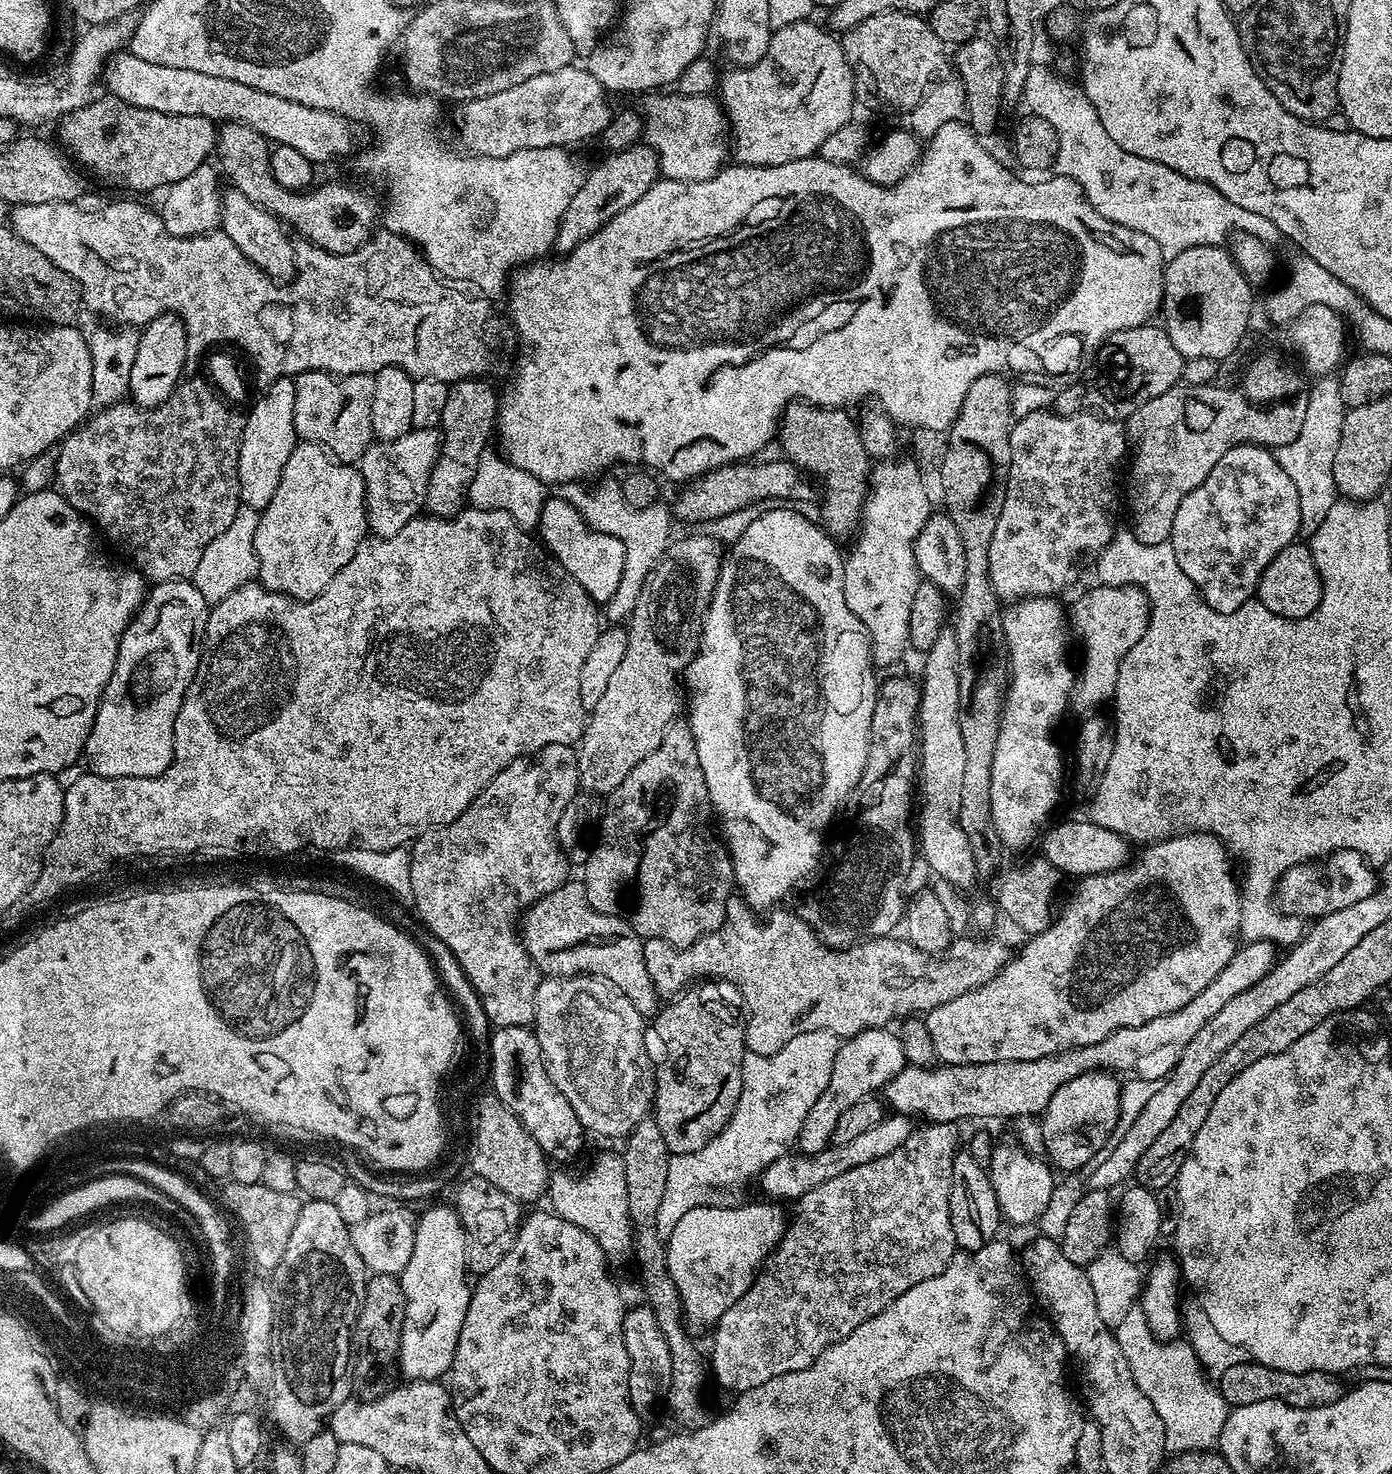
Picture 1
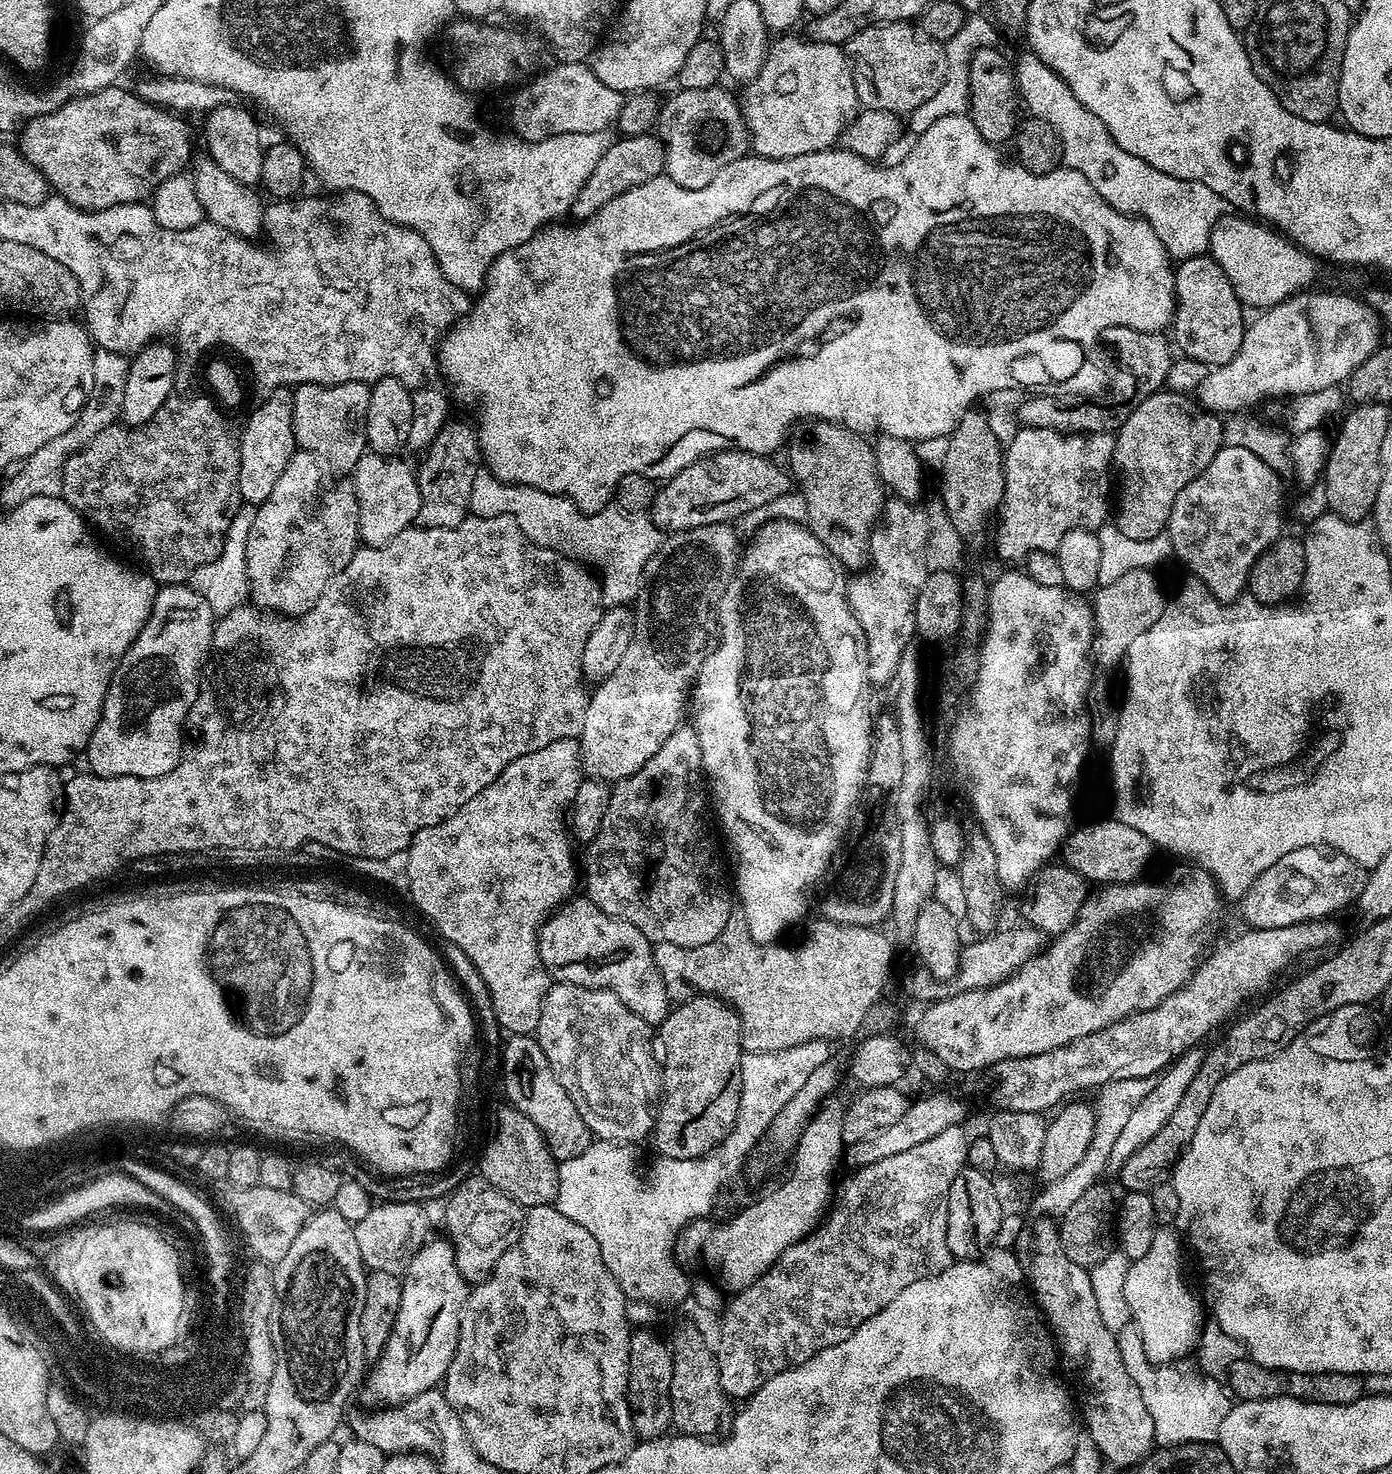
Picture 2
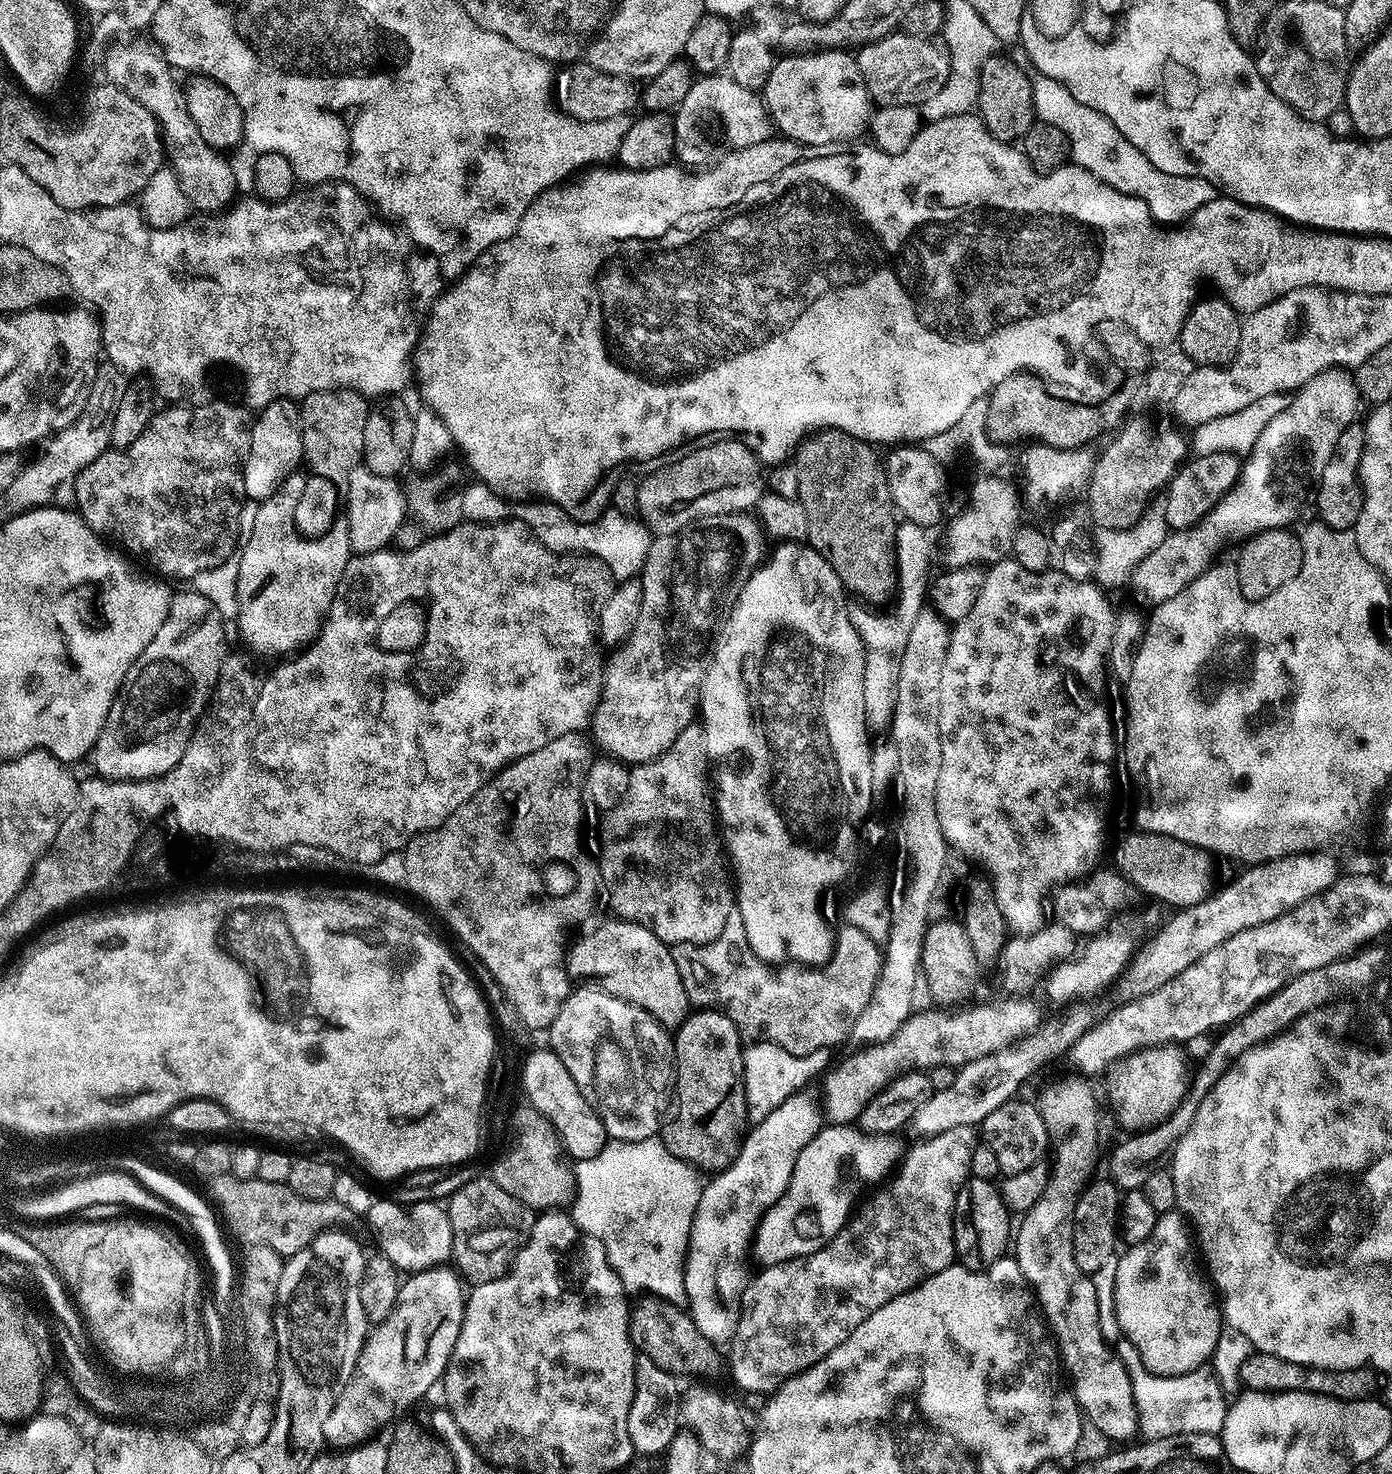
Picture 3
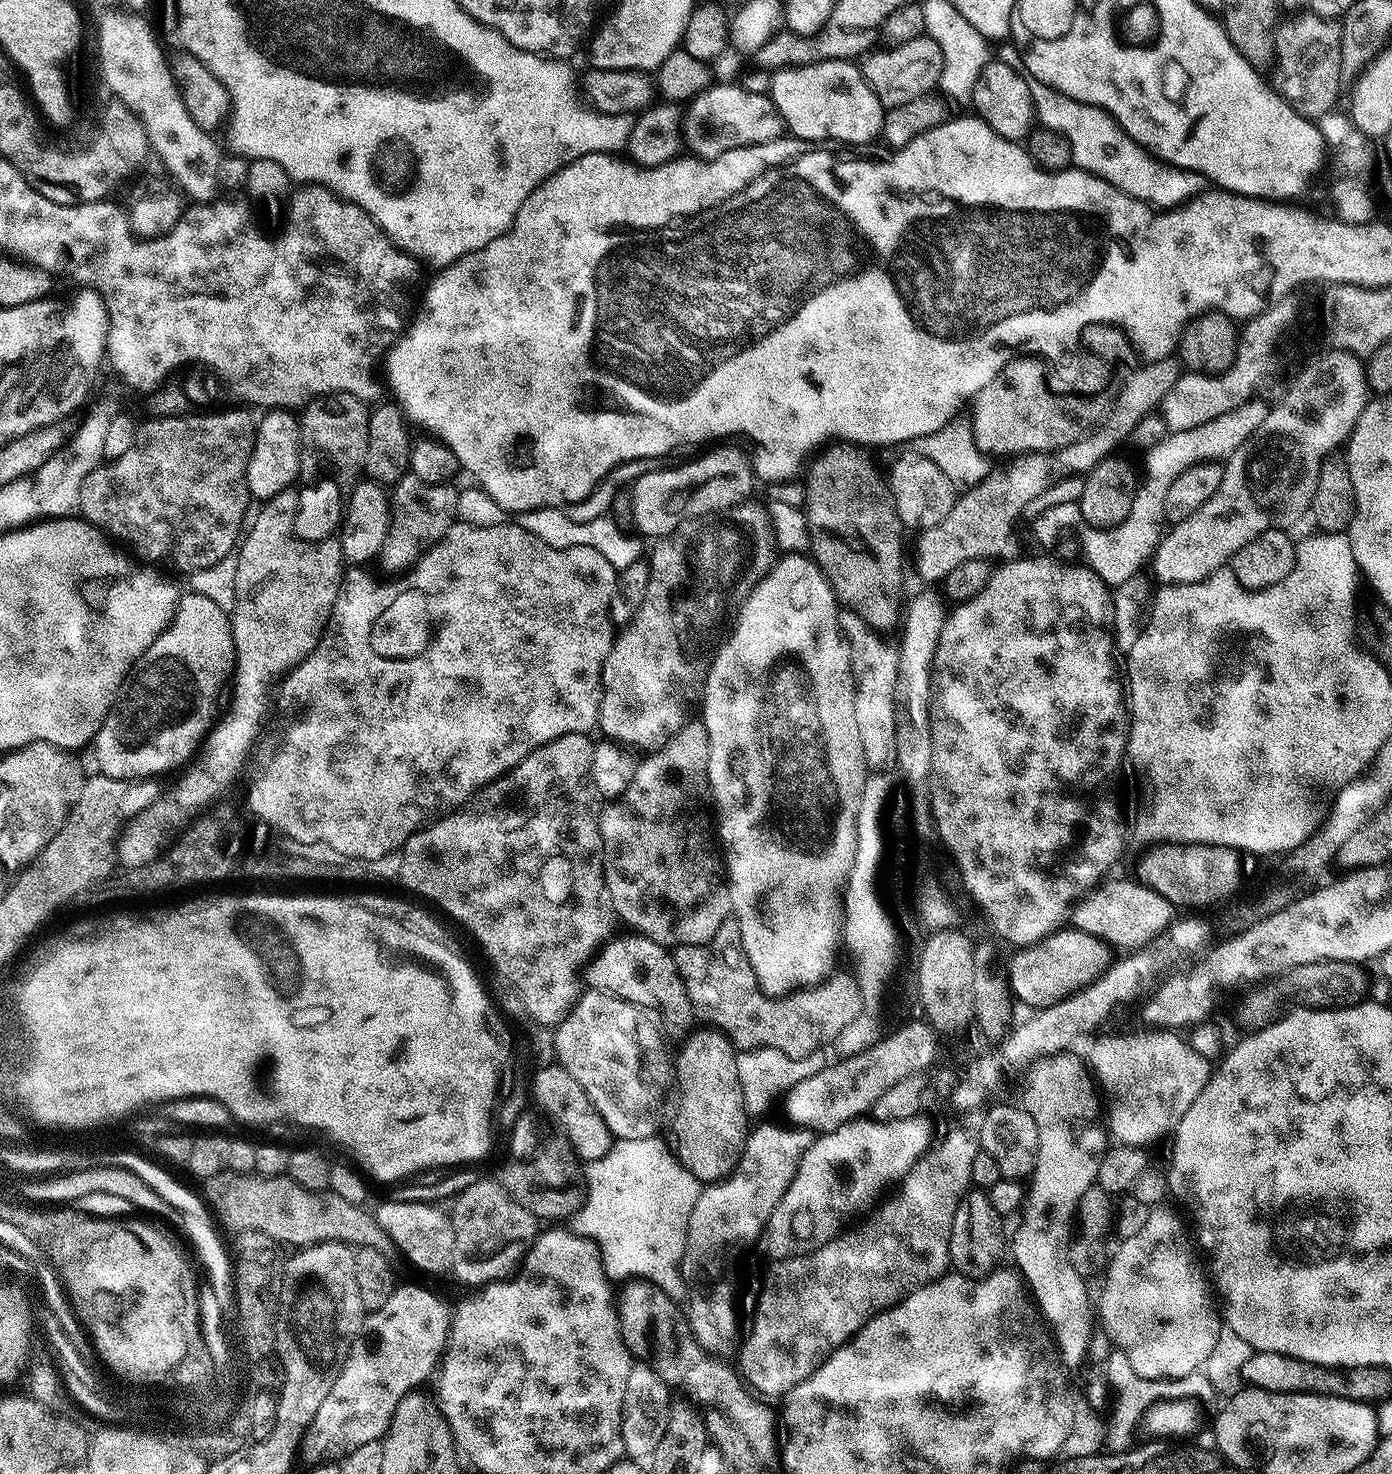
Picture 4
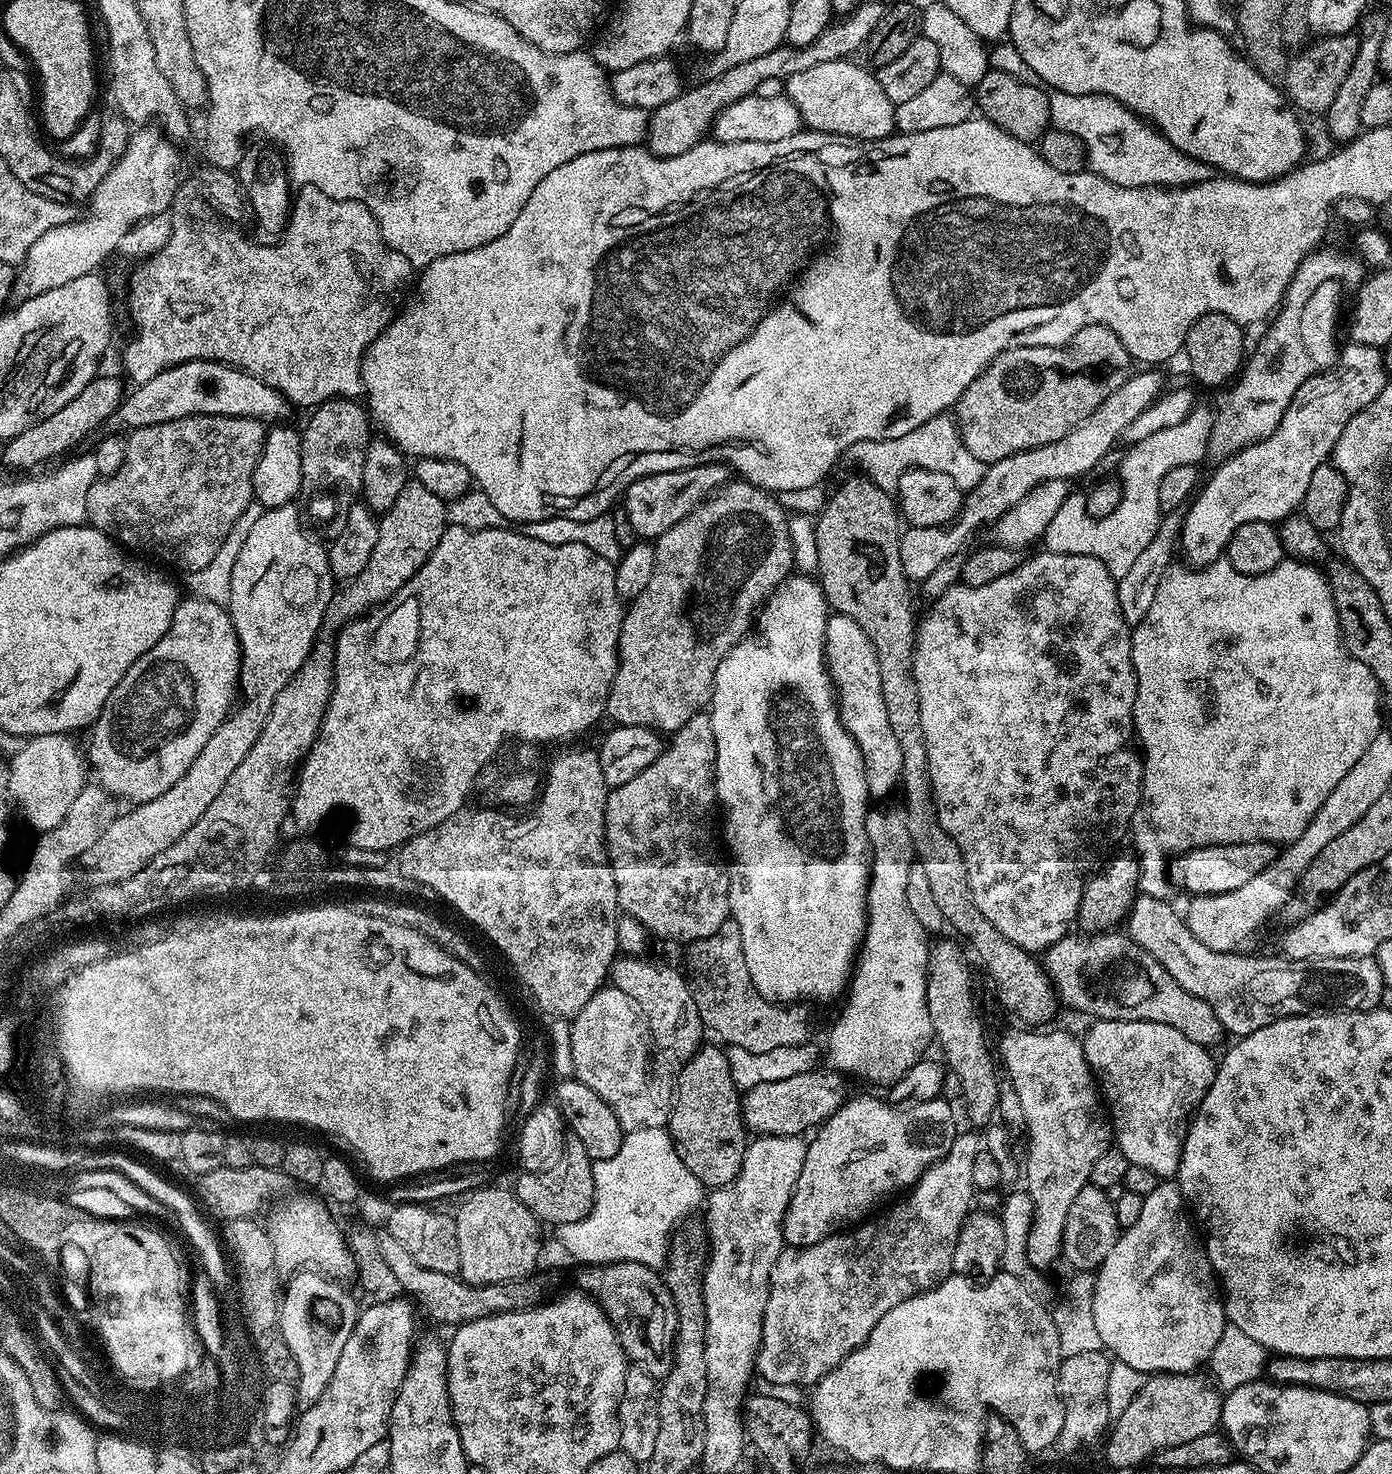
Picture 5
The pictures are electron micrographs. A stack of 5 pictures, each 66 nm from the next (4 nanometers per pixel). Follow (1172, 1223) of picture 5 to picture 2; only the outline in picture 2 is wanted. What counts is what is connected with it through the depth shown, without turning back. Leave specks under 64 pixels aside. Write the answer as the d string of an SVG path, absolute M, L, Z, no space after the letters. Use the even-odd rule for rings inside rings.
M1171 1227L1157 1230L1146 1254L1129 1263L1125 1280L1125 1300L1131 1323L1141 1336L1142 1346L1153 1364L1171 1364L1187 1357L1187 1352L1197 1347L1202 1327L1201 1297L1196 1297L1188 1285L1180 1240L1168 1228Z

